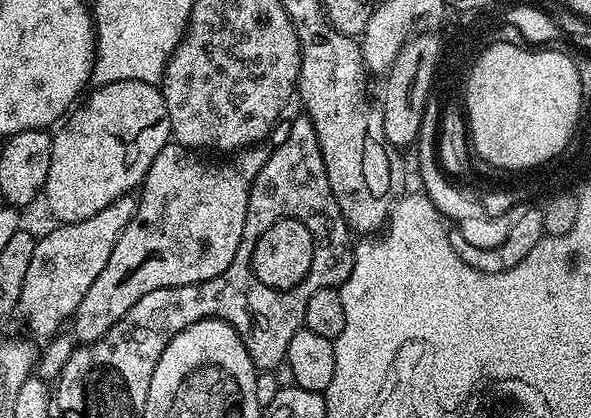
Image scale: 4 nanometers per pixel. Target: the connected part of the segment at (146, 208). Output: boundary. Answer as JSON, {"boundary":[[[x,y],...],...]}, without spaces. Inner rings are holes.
{"boundary":[[[168,140],[147,169],[137,194],[135,215],[129,224],[125,224],[113,252],[109,252],[109,264],[101,268],[101,276],[93,280],[89,292],[85,292],[85,300],[77,304],[73,321],[80,343],[96,342],[105,336],[105,332],[109,332],[109,328],[113,328],[113,324],[117,324],[117,320],[121,320],[121,316],[125,316],[125,312],[129,312],[129,308],[141,300],[141,296],[157,288],[197,286],[229,268],[241,244],[251,184],[267,163],[269,150],[265,147],[256,144],[244,148],[228,157],[231,158],[228,162],[206,162],[202,153],[188,150],[177,141]]]}

